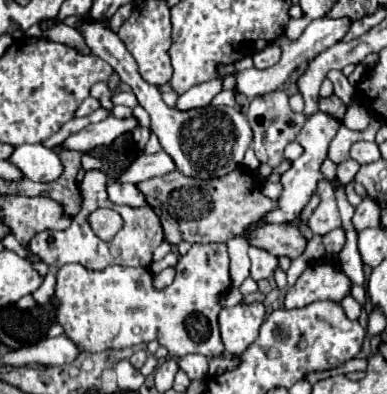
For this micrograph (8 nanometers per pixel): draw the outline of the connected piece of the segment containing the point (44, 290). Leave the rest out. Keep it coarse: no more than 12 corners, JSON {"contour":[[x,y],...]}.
{"contour":[[54,269],[44,277],[44,283],[34,291],[38,303],[48,303],[54,295]]}

